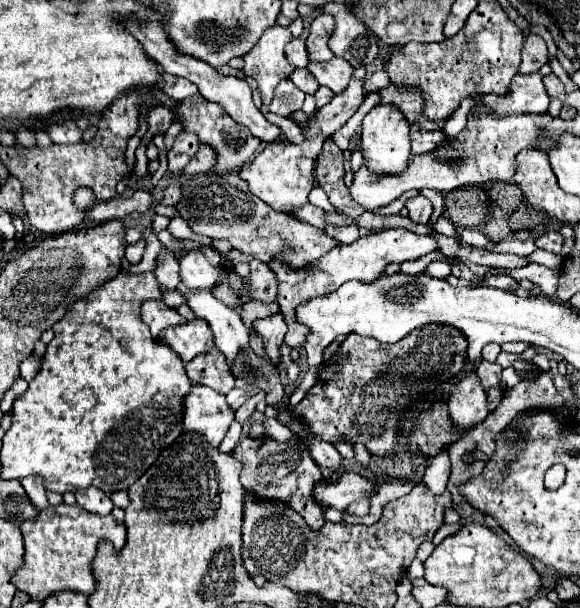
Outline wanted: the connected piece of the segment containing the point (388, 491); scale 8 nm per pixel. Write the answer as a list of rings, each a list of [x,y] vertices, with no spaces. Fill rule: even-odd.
[[[396,480],[396,482],[378,482],[376,494],[372,498],[370,512],[362,517],[344,512],[343,520],[347,524],[376,524],[382,516],[384,506],[394,498],[406,496],[410,490],[412,490],[412,482],[400,482],[400,480]]]

